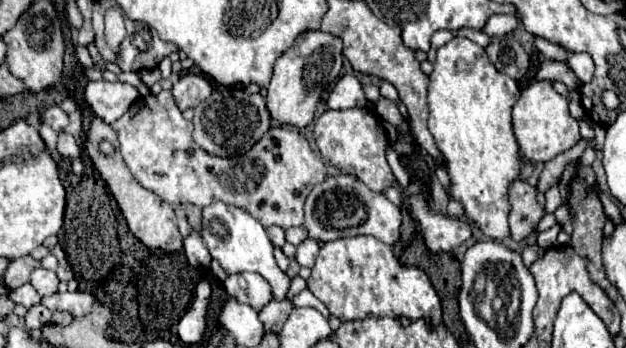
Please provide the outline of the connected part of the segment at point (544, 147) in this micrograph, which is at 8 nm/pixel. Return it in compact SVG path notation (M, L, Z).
M533 80L523 90L519 102L513 108L513 126L515 126L515 136L525 160L549 162L551 158L569 150L581 140L577 120L571 118L567 104L569 100L557 94L549 80Z

